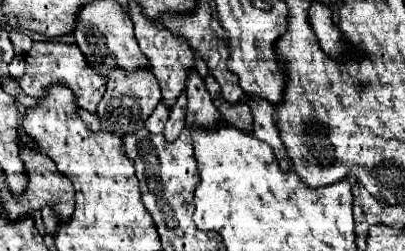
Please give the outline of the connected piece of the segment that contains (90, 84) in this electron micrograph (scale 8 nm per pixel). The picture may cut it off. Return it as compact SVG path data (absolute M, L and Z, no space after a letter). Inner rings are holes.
M55 40L35 42L33 48L25 54L25 74L19 78L19 84L25 94L39 98L39 94L43 94L43 90L47 86L51 86L51 82L61 82L61 84L69 86L77 96L77 104L89 112L95 112L101 96L105 94L107 78L101 76L87 62L87 58L83 56L83 52L79 50L77 44L63 44L63 42L55 42Z

